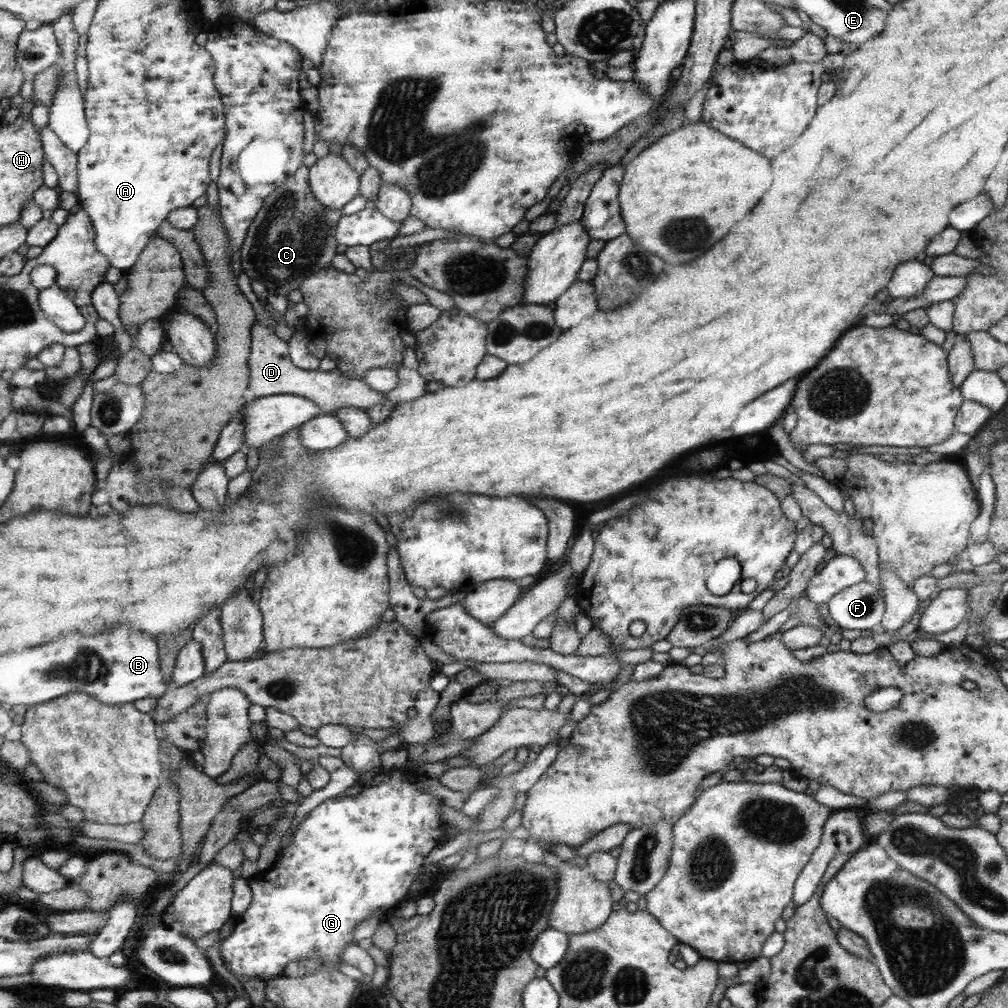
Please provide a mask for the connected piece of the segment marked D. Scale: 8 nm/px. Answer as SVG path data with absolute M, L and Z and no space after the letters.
M258 322L252 326L252 353L248 358L249 390L254 397L264 397L278 394L297 395L320 406L322 414L333 415L341 405L367 410L368 406L387 402L383 393L373 390L361 379L349 378L337 367L329 371L303 370L297 367L288 354L288 343L279 339L273 329Z

